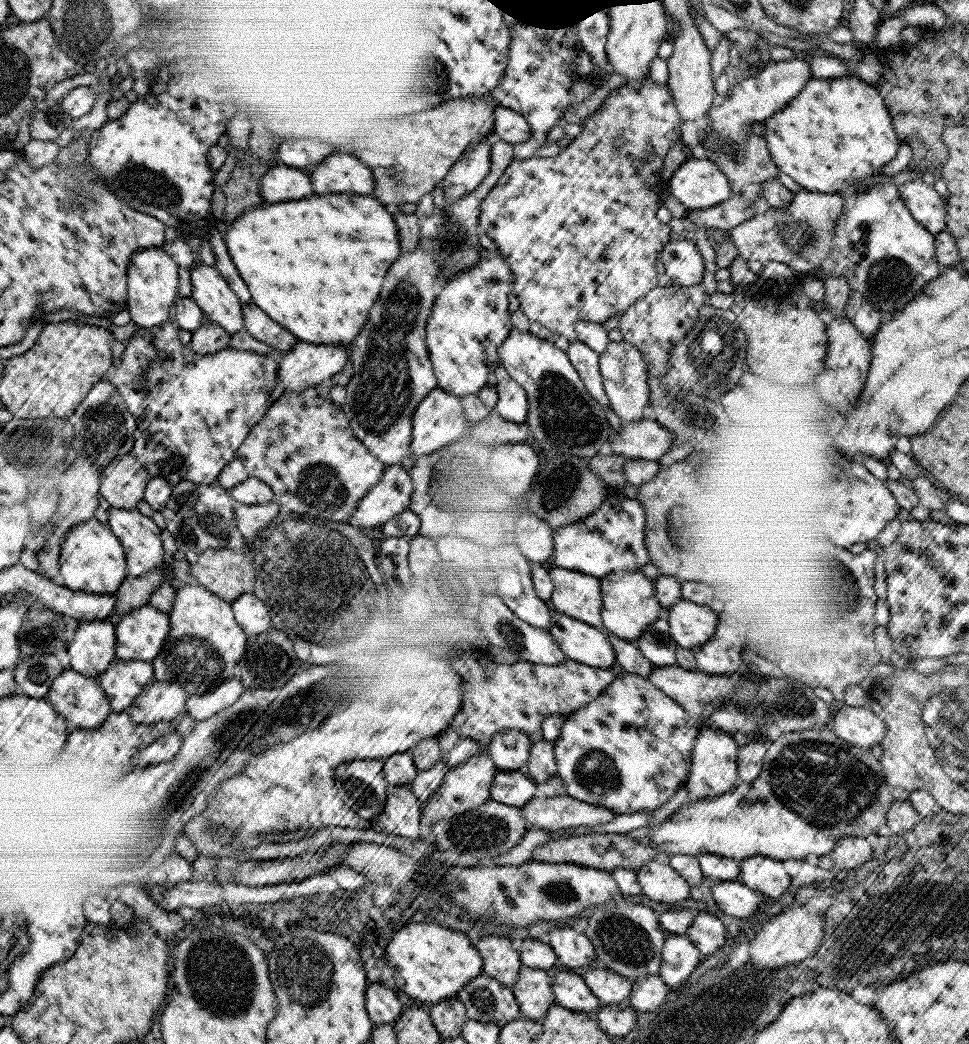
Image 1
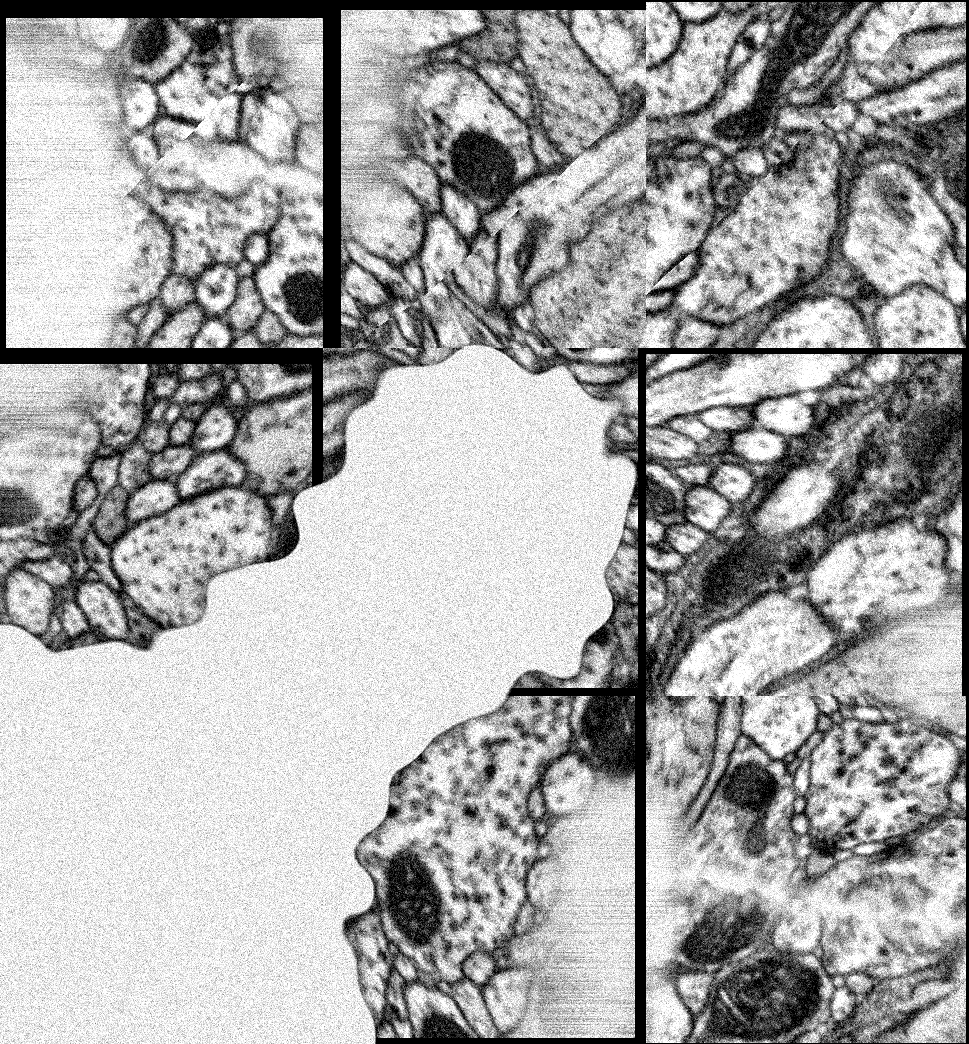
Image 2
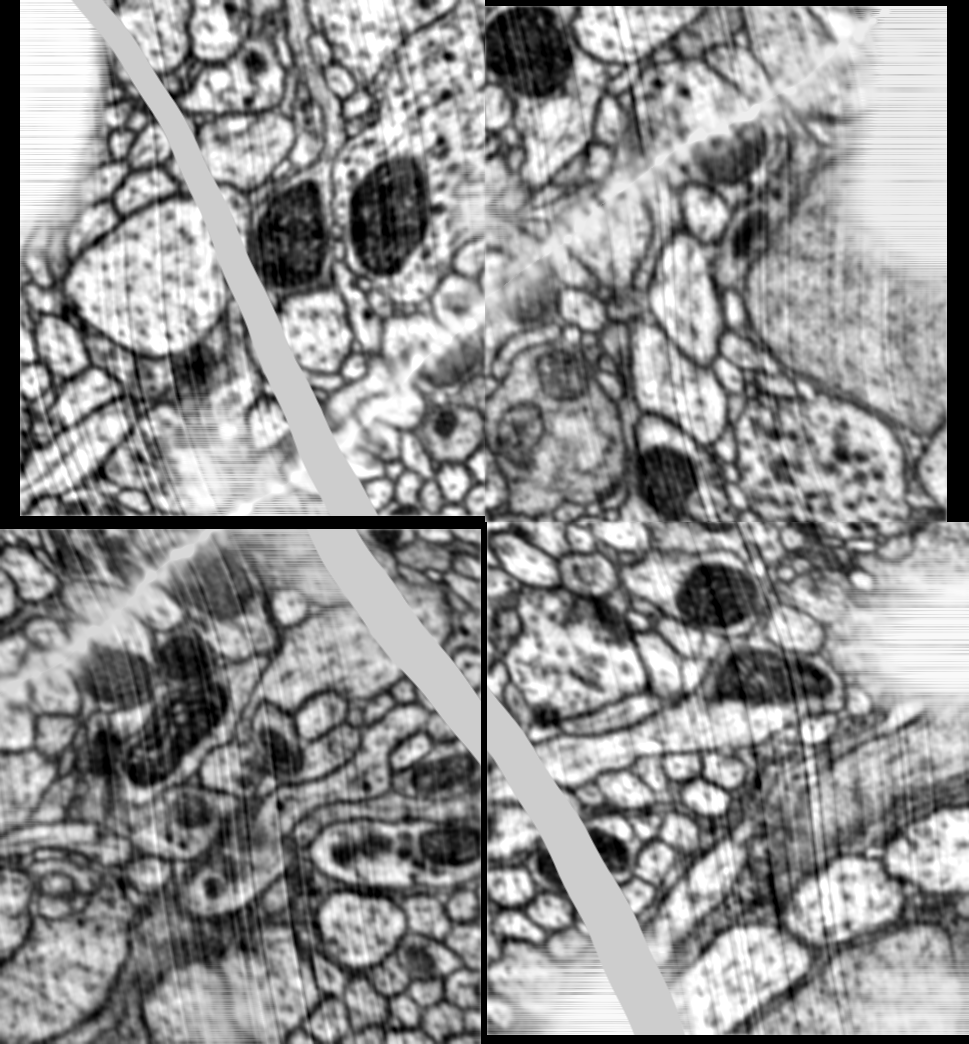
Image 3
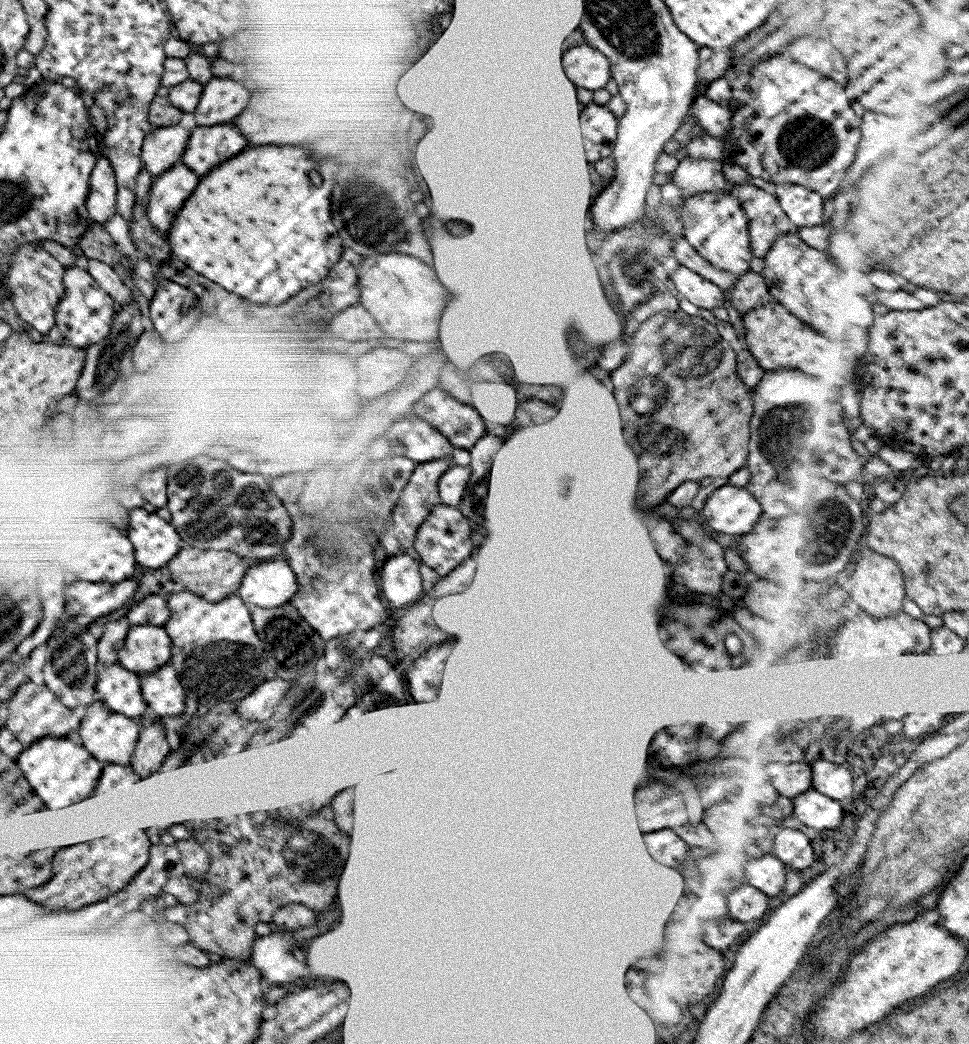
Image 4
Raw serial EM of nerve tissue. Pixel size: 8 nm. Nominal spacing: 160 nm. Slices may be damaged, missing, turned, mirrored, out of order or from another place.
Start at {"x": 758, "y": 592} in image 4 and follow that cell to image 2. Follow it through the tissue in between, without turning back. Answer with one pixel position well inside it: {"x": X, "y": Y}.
{"x": 695, "y": 988}

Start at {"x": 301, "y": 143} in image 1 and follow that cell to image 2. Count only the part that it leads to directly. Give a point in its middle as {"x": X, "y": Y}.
{"x": 168, "y": 462}

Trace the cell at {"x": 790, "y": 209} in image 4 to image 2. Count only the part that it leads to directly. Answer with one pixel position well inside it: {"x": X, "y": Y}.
{"x": 464, "y": 215}

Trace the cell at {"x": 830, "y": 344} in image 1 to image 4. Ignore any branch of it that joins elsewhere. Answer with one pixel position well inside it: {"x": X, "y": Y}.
{"x": 800, "y": 277}

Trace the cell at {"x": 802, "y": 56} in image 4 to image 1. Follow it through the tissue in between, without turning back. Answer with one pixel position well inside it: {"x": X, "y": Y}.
{"x": 923, "y": 202}

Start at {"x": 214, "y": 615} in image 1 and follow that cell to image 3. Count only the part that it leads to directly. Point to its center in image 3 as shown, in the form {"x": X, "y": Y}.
{"x": 116, "y": 666}

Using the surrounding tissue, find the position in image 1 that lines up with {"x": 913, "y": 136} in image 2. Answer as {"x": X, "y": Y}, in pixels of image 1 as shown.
{"x": 266, "y": 924}

